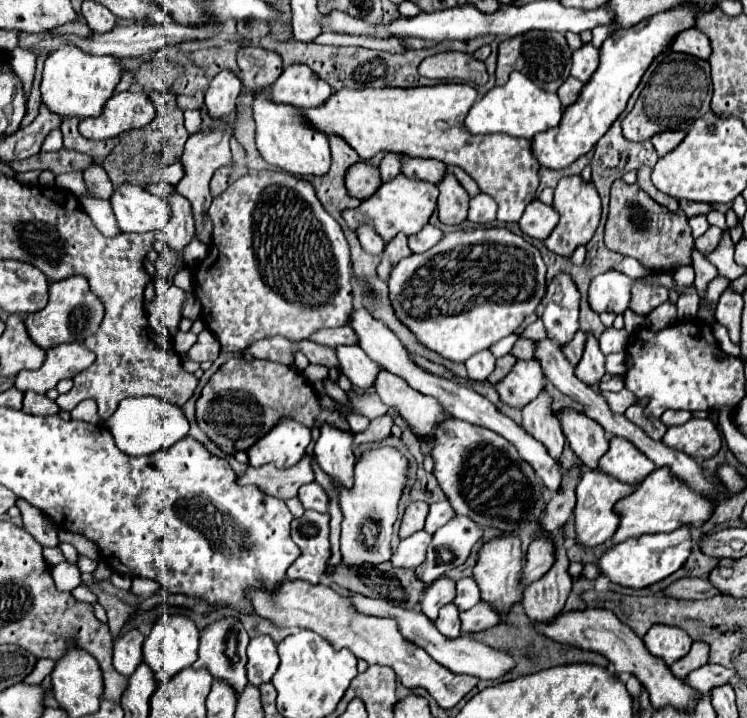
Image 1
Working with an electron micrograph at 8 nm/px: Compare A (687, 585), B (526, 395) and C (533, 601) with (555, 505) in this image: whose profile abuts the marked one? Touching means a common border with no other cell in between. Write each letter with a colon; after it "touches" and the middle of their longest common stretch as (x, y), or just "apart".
A: apart
B: apart
C: touches (548, 529)

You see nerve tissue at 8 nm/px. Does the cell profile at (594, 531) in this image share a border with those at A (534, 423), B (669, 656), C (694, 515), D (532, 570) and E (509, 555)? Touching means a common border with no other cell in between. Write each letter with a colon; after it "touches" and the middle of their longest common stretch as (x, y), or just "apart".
A: apart
B: apart
C: touches (616, 513)
D: apart
E: apart

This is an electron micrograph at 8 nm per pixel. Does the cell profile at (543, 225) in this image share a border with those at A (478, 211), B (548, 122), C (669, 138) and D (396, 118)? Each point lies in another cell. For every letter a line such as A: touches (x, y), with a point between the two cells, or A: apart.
A: apart
B: apart
C: apart
D: touches (525, 209)

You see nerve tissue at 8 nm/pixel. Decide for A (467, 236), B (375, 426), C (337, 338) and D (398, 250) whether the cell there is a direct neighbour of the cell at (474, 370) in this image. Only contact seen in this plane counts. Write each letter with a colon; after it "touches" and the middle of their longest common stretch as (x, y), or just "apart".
A: touches (475, 353)
B: apart
C: apart
D: apart

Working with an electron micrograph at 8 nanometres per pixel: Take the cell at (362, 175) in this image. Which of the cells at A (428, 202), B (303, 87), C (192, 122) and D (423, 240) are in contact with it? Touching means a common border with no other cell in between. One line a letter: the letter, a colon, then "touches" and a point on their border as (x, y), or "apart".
A: touches (372, 194)
B: apart
C: apart
D: apart

